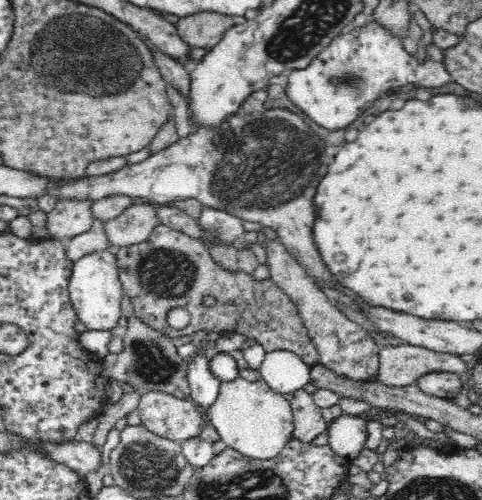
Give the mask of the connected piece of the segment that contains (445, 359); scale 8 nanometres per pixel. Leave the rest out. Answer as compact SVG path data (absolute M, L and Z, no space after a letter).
M404 343L379 349L378 372L375 380L386 386L408 386L423 374L451 372L457 375L465 370L459 355L439 353L423 346Z

